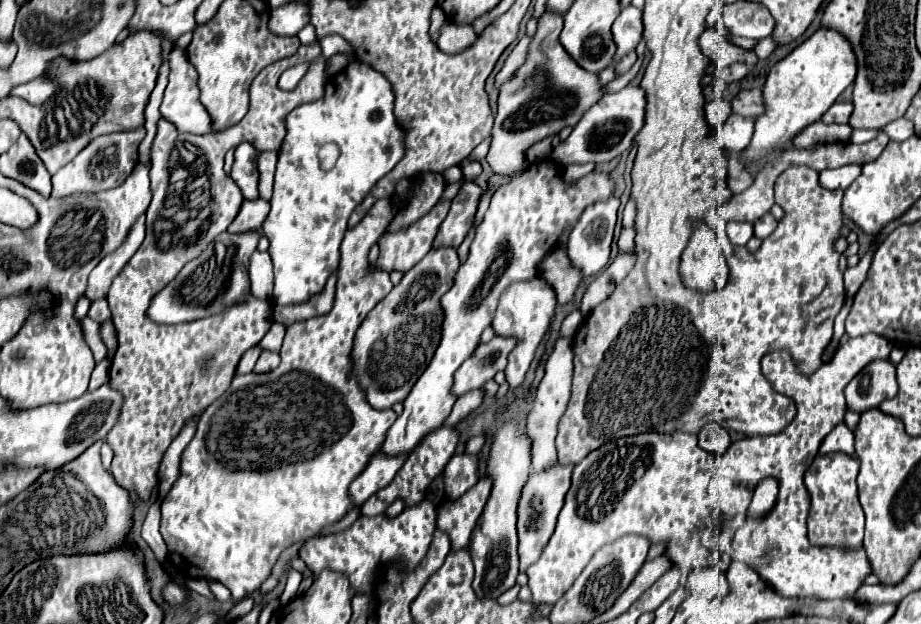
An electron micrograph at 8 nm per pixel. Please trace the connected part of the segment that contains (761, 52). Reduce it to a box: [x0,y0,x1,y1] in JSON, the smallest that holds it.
[754,36,776,60]

